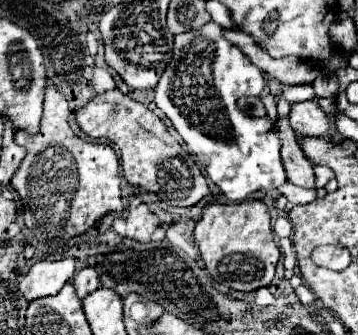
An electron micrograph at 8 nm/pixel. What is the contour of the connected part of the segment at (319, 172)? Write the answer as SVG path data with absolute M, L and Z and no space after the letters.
M317 165L317 167L315 167L315 185L317 185L317 187L325 187L325 183L327 183L329 179L333 179L333 171L331 171L329 167Z

